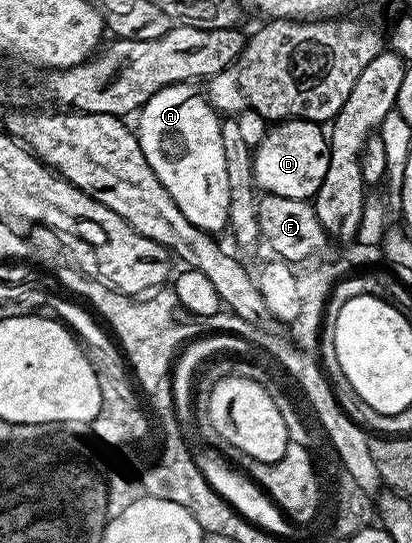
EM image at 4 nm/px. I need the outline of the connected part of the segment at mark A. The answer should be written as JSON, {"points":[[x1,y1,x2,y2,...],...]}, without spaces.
{"points":[[196,82,176,83,159,89,141,106,135,134,147,157,147,165,171,193,184,217,199,229,218,233,229,227,231,186,227,183,223,151,222,116,209,103,209,96]]}

